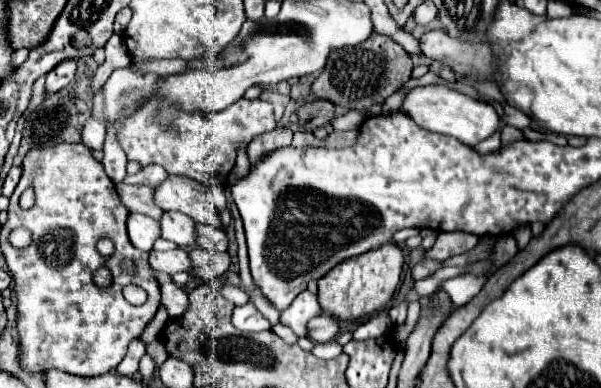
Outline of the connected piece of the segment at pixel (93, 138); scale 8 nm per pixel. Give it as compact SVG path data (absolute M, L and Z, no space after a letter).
M89 118L81 130L81 144L85 144L91 150L101 150L105 142L105 124Z

